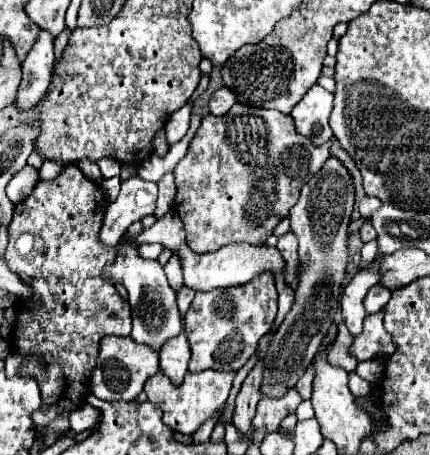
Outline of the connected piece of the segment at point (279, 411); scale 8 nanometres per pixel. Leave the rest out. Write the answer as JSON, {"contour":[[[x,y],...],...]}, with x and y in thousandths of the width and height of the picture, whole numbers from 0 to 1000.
{"contour":[[[667,855],[649,877],[607,868],[598,886],[598,908],[584,925],[584,947],[616,947],[616,952],[640,952],[649,943],[649,930],[663,912],[686,908],[691,890],[700,886],[700,868],[686,855]]]}

